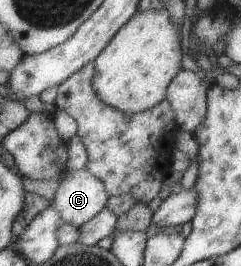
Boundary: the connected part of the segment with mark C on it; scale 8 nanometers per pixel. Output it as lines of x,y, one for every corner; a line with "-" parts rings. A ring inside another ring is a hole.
81,169
66,174
50,204
59,212
63,223
79,229
103,210
108,198
103,182

